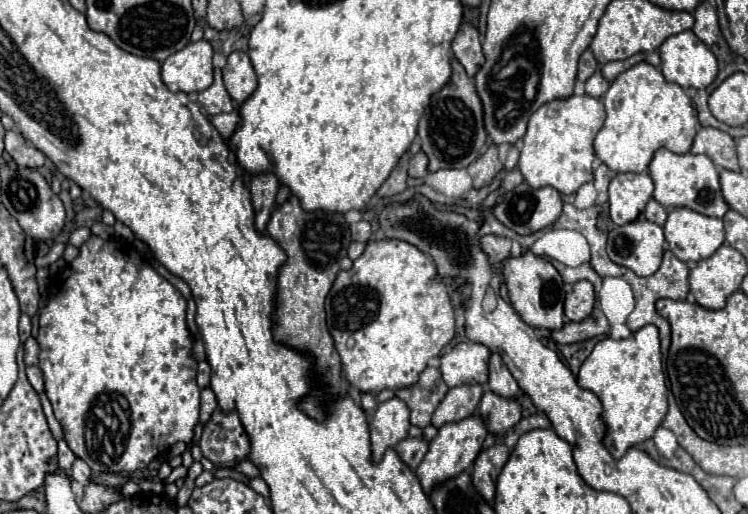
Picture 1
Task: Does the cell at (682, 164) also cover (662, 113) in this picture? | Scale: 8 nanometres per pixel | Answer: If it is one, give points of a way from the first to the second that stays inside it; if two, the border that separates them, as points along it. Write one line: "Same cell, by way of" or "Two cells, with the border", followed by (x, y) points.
Two cells, with the border (647, 172), (650, 161), (652, 161), (658, 149), (668, 149), (668, 151), (679, 153), (680, 155), (691, 152)

